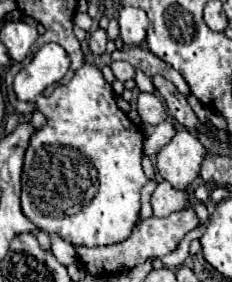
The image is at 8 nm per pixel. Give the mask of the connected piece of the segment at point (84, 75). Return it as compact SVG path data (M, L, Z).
M84 63L72 77L70 83L66 85L58 85L54 89L52 95L44 97L40 95L38 99L34 99L36 103L36 109L44 113L46 117L46 125L38 131L34 131L34 135L30 137L30 145L26 149L26 155L24 155L24 169L22 169L22 211L24 215L34 221L40 229L48 231L48 233L56 233L60 235L64 241L72 243L72 245L86 245L86 247L96 247L96 245L112 245L112 243L120 243L124 241L126 237L130 237L134 225L138 223L138 211L140 211L140 191L142 187L148 183L144 171L142 171L142 131L126 117L126 113L116 105L116 99L114 99L114 91L112 91L112 85L102 77L102 71L92 65L92 63Z

